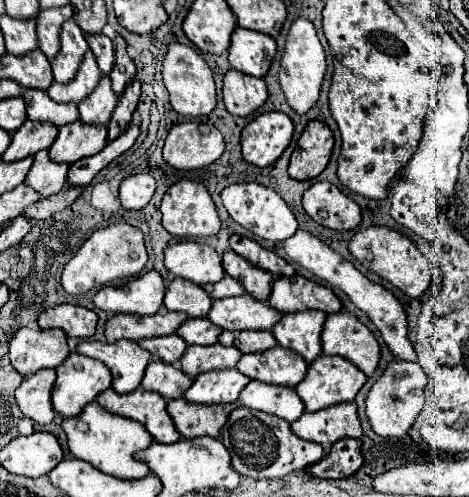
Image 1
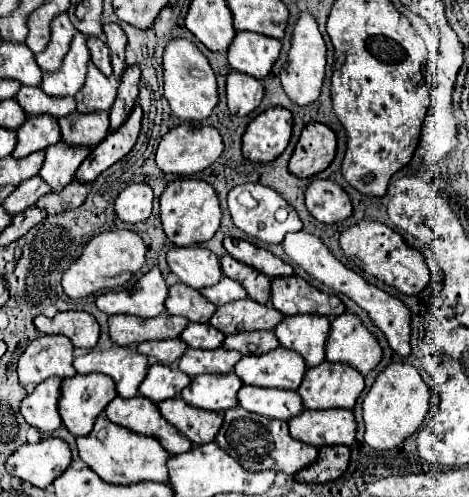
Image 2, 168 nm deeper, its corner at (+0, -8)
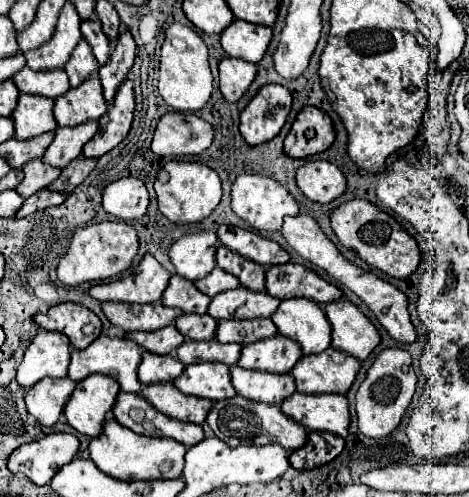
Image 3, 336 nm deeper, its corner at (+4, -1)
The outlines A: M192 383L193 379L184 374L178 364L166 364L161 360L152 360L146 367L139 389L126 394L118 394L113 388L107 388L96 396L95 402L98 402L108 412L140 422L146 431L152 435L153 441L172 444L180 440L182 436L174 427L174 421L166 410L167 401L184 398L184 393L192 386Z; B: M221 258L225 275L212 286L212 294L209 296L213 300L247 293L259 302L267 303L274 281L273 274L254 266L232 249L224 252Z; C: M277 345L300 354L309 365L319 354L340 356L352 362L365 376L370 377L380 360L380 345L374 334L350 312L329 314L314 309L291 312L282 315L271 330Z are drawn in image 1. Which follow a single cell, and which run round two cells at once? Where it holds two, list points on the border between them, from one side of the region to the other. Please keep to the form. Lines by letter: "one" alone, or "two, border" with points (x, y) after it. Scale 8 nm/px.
A: two, border (140, 388), (155, 391), (167, 400)
B: two, border (225, 274), (231, 275), (244, 288), (245, 292)
C: two, border (327, 315), (320, 332), (321, 351), (323, 353)

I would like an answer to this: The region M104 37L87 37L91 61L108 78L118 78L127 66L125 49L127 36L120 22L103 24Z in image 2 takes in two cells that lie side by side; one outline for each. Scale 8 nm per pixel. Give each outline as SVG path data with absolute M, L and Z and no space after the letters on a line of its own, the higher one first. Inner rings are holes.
M120 22L103 24L105 44L110 50L110 62L114 78L118 78L127 66L125 49L127 49L127 36Z
M87 37L86 45L91 55L91 61L96 65L96 68L98 68L104 76L114 78L113 68L110 62L110 50L108 45L105 44L104 37Z

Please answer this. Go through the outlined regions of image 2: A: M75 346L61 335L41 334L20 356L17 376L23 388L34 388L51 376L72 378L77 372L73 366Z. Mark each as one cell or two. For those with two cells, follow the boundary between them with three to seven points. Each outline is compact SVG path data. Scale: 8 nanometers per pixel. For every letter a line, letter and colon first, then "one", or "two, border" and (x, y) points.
A: one

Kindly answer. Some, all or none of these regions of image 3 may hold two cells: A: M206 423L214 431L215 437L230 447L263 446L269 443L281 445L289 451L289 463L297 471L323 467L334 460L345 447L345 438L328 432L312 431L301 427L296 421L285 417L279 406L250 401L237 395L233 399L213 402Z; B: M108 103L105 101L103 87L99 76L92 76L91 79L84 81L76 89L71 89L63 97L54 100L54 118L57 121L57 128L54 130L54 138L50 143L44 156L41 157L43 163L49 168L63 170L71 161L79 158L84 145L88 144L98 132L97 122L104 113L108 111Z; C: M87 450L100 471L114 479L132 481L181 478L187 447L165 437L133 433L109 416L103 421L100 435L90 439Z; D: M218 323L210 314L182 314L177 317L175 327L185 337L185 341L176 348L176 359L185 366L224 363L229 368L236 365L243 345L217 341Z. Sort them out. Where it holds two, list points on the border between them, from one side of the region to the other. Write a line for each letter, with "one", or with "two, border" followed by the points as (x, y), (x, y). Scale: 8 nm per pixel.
A: two, border (308, 432), (305, 442), (290, 452)
B: two, border (96, 122), (88, 120), (75, 127), (57, 126)
C: one
D: two, border (214, 338), (209, 340), (185, 340)

